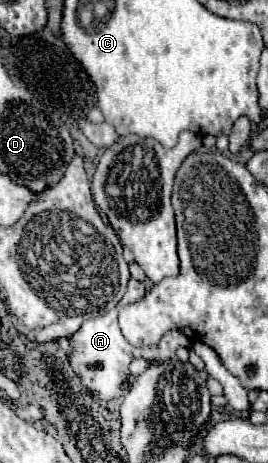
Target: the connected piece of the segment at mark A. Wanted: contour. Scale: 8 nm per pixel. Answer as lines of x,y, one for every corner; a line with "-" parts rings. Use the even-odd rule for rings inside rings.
131,278
131,280
129,280
129,288
127,288
123,300
121,300
113,310
109,310
105,316
87,320
87,322
81,326
81,330
69,340
69,342
73,344
73,354
71,354
71,358
69,358
73,370
75,370
77,376
81,378
83,386
85,386
87,390
91,390
91,392
93,392
95,396
99,396
99,398
111,400
111,398
117,398
117,396
121,394
121,384
123,384
125,380
129,380
127,366
129,366
129,362
131,362
133,358
147,358
147,360
153,362
153,360
159,360
155,352
175,352
179,346
189,346
189,338
187,338
185,334
177,332
177,330
167,332
153,348
137,348
137,346
129,344
129,342
123,338
123,334
121,334
121,330
119,330
119,324
117,324
117,312
119,312
119,308
141,300
141,296
145,296
145,284
-
95,362
101,362
103,368
93,370
91,366
93,366

